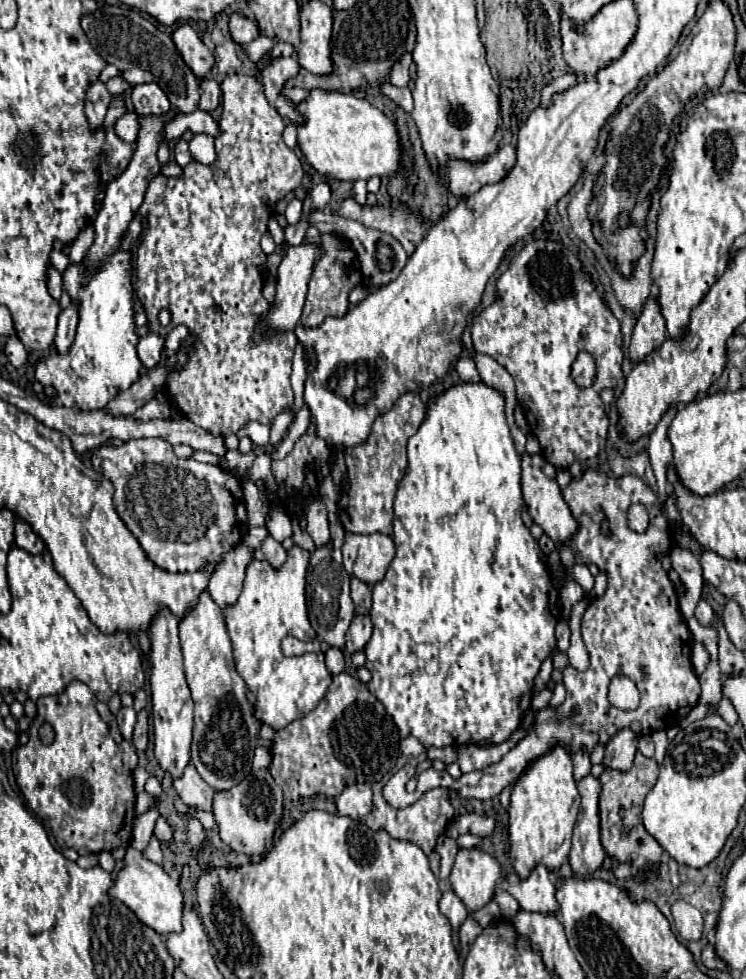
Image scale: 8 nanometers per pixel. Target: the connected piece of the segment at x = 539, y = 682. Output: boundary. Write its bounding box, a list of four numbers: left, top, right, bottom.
[534,657,553,691]

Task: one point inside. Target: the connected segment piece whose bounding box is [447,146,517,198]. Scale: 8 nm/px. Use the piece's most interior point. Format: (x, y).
(465, 177)

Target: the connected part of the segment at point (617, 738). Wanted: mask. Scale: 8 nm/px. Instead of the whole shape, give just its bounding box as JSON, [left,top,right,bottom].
[603,728,637,770]

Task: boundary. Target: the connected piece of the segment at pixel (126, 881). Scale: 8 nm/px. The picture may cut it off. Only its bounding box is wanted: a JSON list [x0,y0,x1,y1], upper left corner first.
[107,848,183,934]

